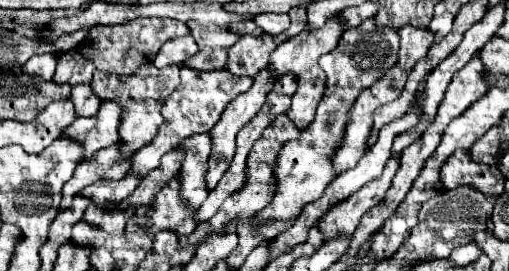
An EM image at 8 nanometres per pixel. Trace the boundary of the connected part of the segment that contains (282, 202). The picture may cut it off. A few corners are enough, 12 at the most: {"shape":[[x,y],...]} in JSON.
{"shape":[[374,19],[320,57],[312,125],[276,157],[256,225],[296,219],[336,177],[350,107],[396,65],[400,37]]}

